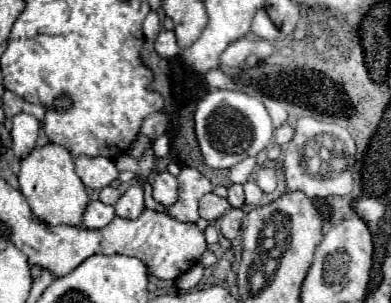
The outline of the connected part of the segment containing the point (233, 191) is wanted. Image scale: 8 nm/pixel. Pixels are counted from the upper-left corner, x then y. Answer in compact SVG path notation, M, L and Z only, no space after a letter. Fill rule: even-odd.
M231 185L229 187L229 195L227 195L227 201L231 203L231 207L237 207L237 209L243 209L243 187L241 185Z

